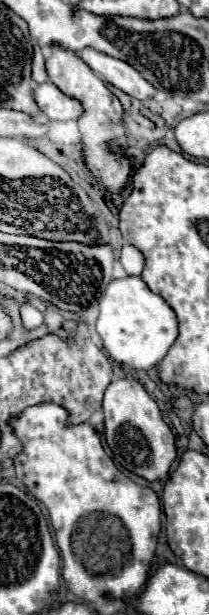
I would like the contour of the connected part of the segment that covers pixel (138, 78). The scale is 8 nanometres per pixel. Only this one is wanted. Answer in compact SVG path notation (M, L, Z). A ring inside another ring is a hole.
M83 48L79 56L95 70L99 78L103 78L107 84L123 90L125 94L137 98L137 100L147 100L155 94L155 88L127 62L107 56L99 50Z

